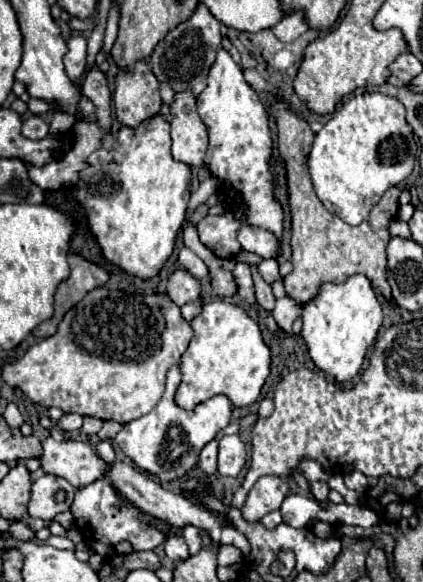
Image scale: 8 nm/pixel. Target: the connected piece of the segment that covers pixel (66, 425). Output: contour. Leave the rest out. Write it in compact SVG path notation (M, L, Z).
M66 414L66 416L58 422L58 426L60 426L62 430L66 430L66 432L72 432L72 430L82 428L82 418L80 418L78 414Z

